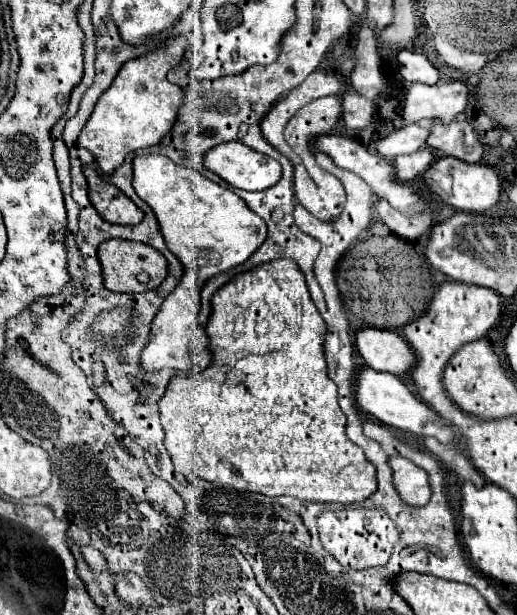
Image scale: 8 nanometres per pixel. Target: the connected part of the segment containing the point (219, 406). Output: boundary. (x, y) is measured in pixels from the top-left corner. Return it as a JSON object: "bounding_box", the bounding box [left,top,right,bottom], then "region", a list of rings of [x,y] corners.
{"bounding_box":[159,259,377,503],"region":[[[275,259],[263,265],[257,265],[241,275],[235,275],[225,287],[221,287],[213,299],[211,299],[213,311],[209,317],[209,323],[205,327],[209,335],[209,349],[213,351],[213,363],[203,371],[189,377],[173,377],[163,399],[159,401],[159,419],[165,431],[165,447],[173,459],[175,471],[183,475],[197,475],[205,481],[217,481],[223,485],[229,485],[237,491],[255,491],[263,493],[267,497],[295,497],[303,501],[319,501],[319,503],[359,503],[365,501],[369,495],[375,493],[377,479],[375,479],[375,467],[371,461],[367,461],[363,449],[355,443],[351,443],[345,435],[345,415],[337,405],[337,387],[327,375],[327,363],[325,363],[325,351],[323,351],[323,339],[327,335],[327,325],[323,317],[319,315],[315,303],[309,297],[305,277],[291,259]]]}

